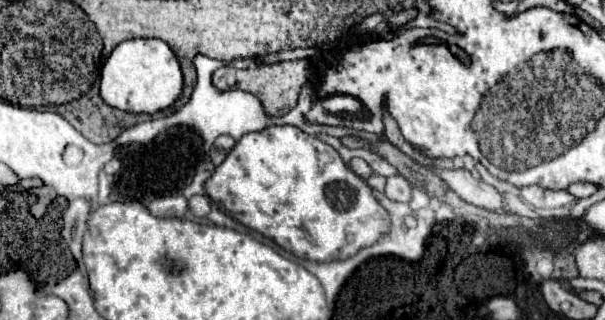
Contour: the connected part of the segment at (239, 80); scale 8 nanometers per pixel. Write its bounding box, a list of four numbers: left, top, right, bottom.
[213,59,309,117]

